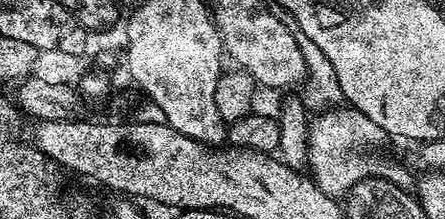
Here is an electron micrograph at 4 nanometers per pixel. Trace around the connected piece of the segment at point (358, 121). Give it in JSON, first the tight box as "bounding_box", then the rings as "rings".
{"bounding_box":[308,106,413,200],"rings":[[[341,106],[330,109],[312,119],[309,128],[308,169],[316,186],[338,200],[346,197],[357,183],[367,178],[383,178],[396,186],[408,187],[412,183],[413,175],[405,167],[390,164],[381,156],[363,152],[379,135],[378,125],[352,108]]]}

